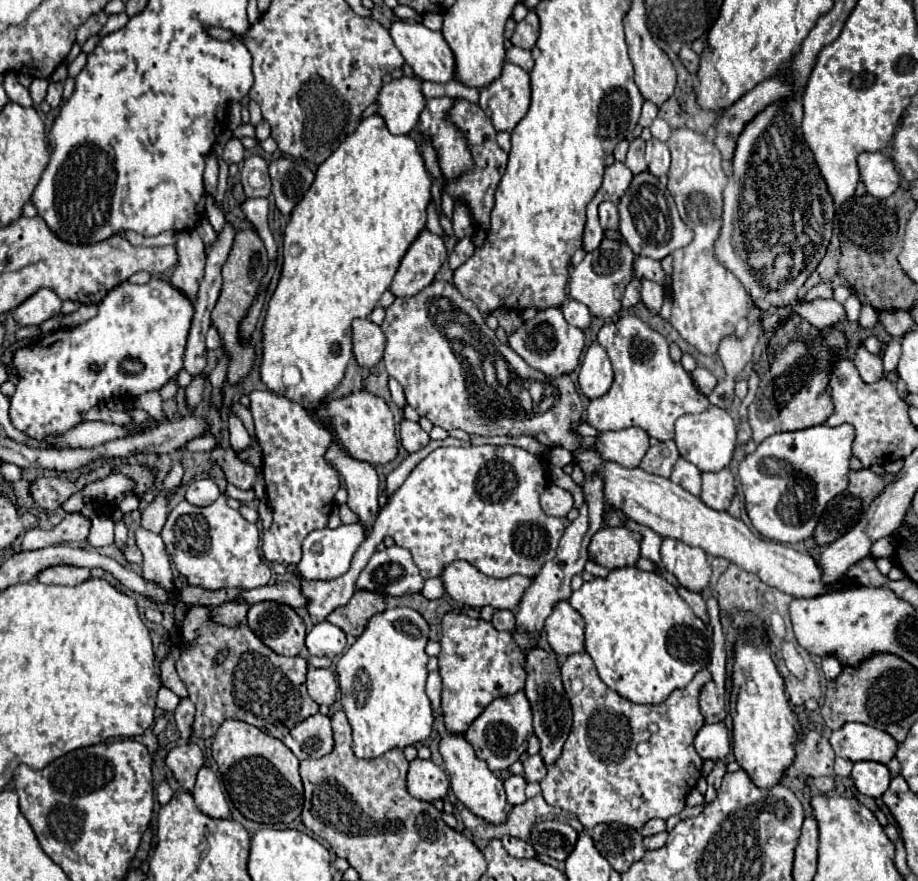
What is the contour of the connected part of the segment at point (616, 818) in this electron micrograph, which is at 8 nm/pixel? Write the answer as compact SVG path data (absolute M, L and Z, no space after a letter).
M582 651L570 655L562 665L562 683L574 711L574 725L564 743L562 755L556 763L548 765L546 777L540 781L542 795L548 805L574 813L586 829L600 823L624 823L636 831L642 831L642 827L654 817L666 821L668 817L678 815L684 809L686 795L696 787L702 771L702 759L694 751L692 741L704 725L698 695L708 679L710 671L704 667L684 689L672 691L664 703L638 705L604 685L588 653Z

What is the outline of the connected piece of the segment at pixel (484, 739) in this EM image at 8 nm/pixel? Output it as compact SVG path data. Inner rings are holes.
M518 691L514 695L494 699L484 709L484 713L468 727L466 741L474 747L476 757L488 763L490 771L504 771L514 761L518 761L520 747L522 747L522 753L526 751L530 735L532 735L532 711L530 711L528 699L524 697L524 691ZM504 749L506 749L506 755L504 755Z

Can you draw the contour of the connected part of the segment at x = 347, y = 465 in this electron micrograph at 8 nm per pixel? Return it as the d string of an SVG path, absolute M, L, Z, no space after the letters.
M338 441L328 449L326 461L344 477L348 487L348 507L358 515L364 533L372 533L372 525L378 517L378 475L374 467L346 455Z

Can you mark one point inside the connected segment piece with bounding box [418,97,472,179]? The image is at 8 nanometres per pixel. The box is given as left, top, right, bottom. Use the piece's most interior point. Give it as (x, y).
(455, 158)

